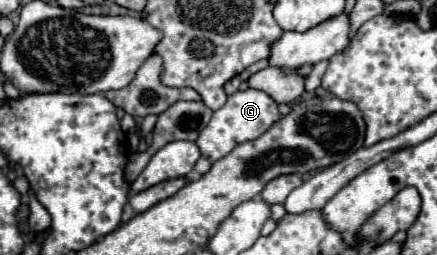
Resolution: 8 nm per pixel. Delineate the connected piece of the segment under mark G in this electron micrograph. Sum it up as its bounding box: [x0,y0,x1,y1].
[194,89,280,175]

